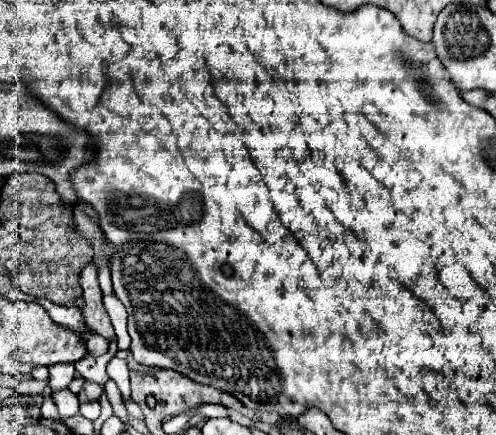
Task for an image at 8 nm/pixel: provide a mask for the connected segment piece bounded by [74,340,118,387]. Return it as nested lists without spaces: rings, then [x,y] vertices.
[[[110,341],[108,352],[104,355],[95,357],[93,355],[86,355],[81,360],[74,363],[76,371],[86,381],[97,383],[104,386],[109,380],[106,372],[108,362],[115,357],[117,352],[117,341]]]

